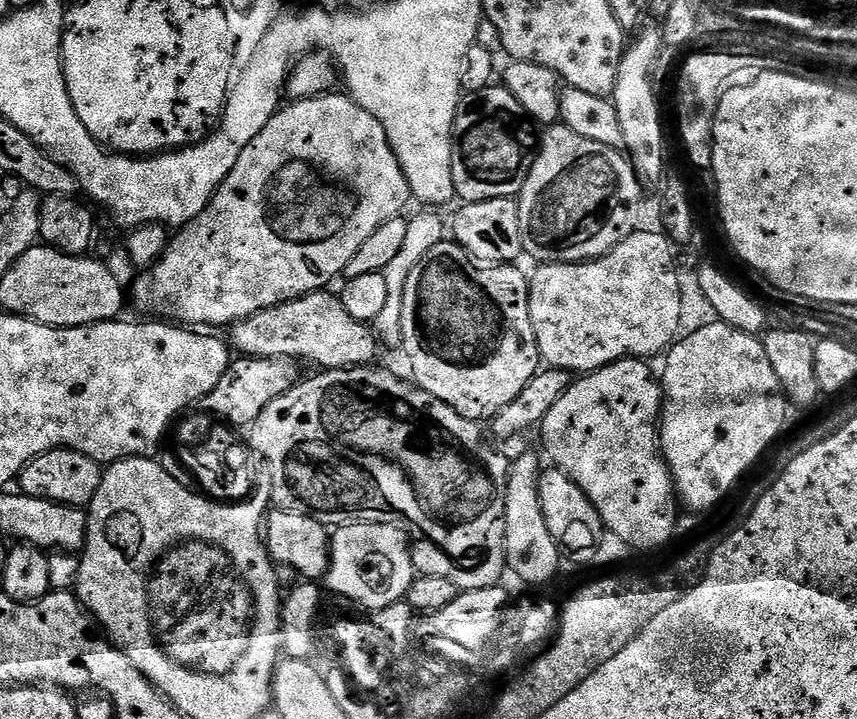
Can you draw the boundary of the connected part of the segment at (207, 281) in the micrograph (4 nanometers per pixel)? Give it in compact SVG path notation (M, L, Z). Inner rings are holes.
M325 94L322 96L311 96L305 100L295 100L288 105L281 107L280 111L270 118L266 130L242 150L242 155L238 162L234 162L234 170L222 182L222 186L214 194L214 198L194 218L190 223L184 225L169 239L168 246L165 248L159 260L151 268L141 271L140 277L136 280L136 285L130 288L130 296L136 299L136 304L144 312L153 312L153 317L163 318L168 322L175 322L180 326L200 326L196 324L205 324L205 329L220 330L225 326L237 324L239 320L246 320L251 316L273 308L279 304L285 304L291 300L301 300L303 296L309 296L311 292L322 292L329 287L335 276L338 278L344 276L346 266L354 254L366 243L366 238L378 230L386 222L390 222L395 216L401 215L405 210L404 207L410 204L412 191L406 182L406 174L402 174L402 166L386 138L386 130L382 130L382 122L374 118L362 106L358 106L352 97L347 94Z

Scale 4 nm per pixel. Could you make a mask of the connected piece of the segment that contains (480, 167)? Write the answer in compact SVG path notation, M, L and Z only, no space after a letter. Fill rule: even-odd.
M503 86L475 93L456 113L452 127L456 137L452 149L452 173L456 196L464 204L519 197L536 160L538 125L532 115Z

